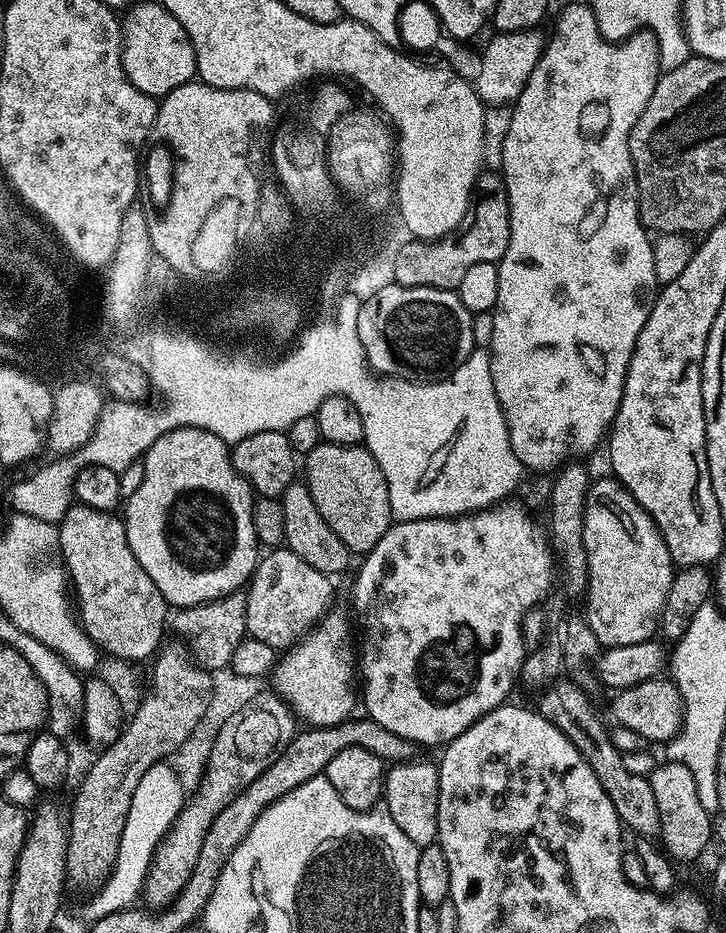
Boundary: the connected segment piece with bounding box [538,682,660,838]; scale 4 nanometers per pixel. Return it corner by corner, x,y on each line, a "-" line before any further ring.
563,682
551,685
540,697
538,711
540,716
556,726
574,743
582,754
587,765
594,772
594,776
601,783
610,802
614,803
615,813
621,823
630,831
637,832
640,838
656,838
660,835
660,819
658,806
654,803
654,790
650,790
647,776
632,774
625,766
623,753
620,753
609,740
607,727
602,727
595,710
588,702
585,694
572,684

